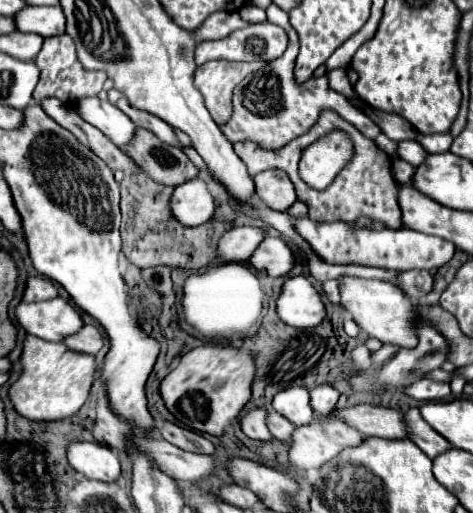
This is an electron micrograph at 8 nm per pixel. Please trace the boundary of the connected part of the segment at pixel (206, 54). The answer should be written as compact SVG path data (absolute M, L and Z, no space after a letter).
M272 23L248 25L230 33L226 39L202 41L196 45L196 65L210 59L228 61L272 61L278 59L288 45L288 35Z

